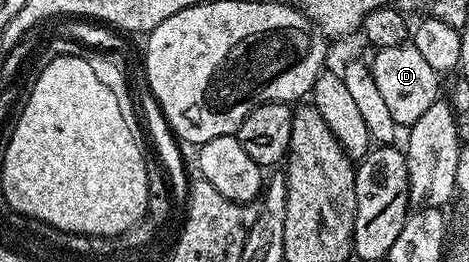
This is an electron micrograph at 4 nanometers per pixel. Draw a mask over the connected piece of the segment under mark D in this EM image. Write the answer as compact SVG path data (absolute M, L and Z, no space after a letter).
M398 42L378 47L371 59L371 69L380 96L388 107L388 112L399 126L408 126L419 122L438 103L437 80L439 74L423 59L423 54L415 50L411 42Z

